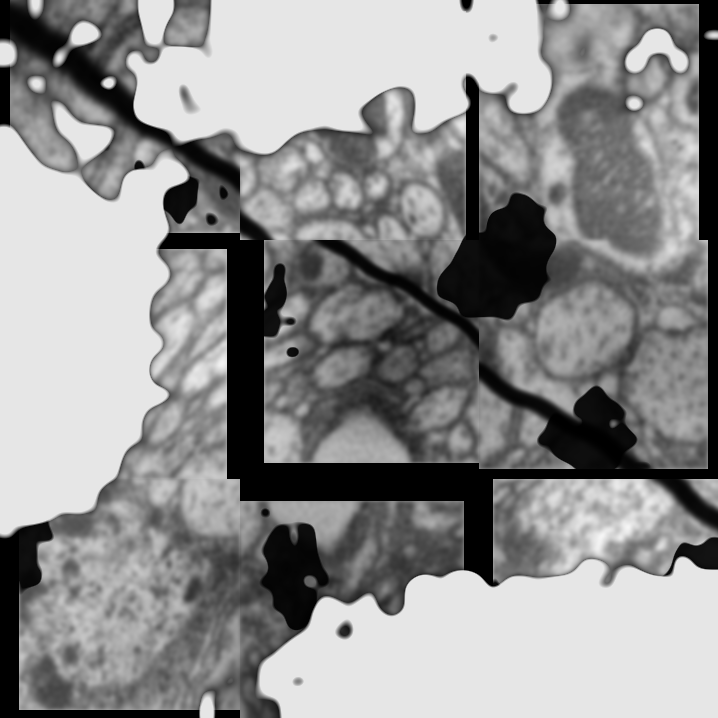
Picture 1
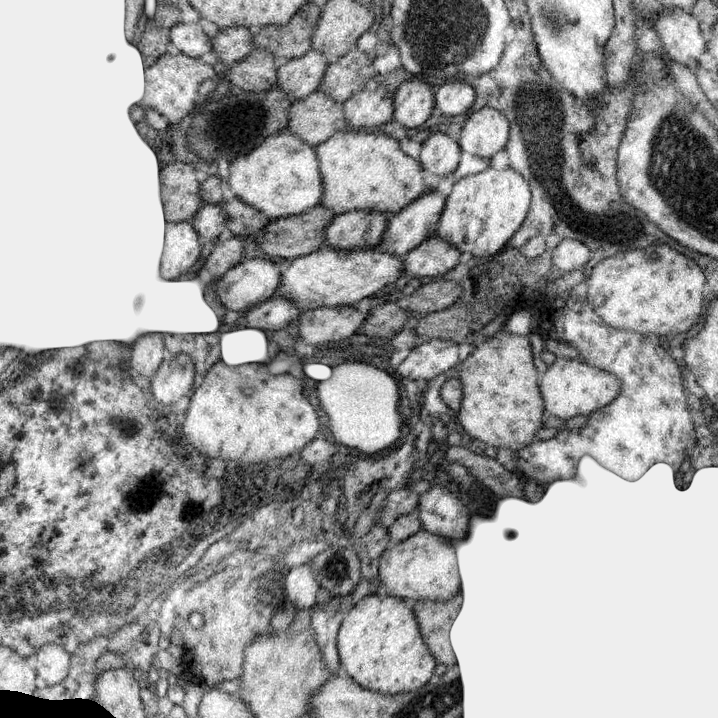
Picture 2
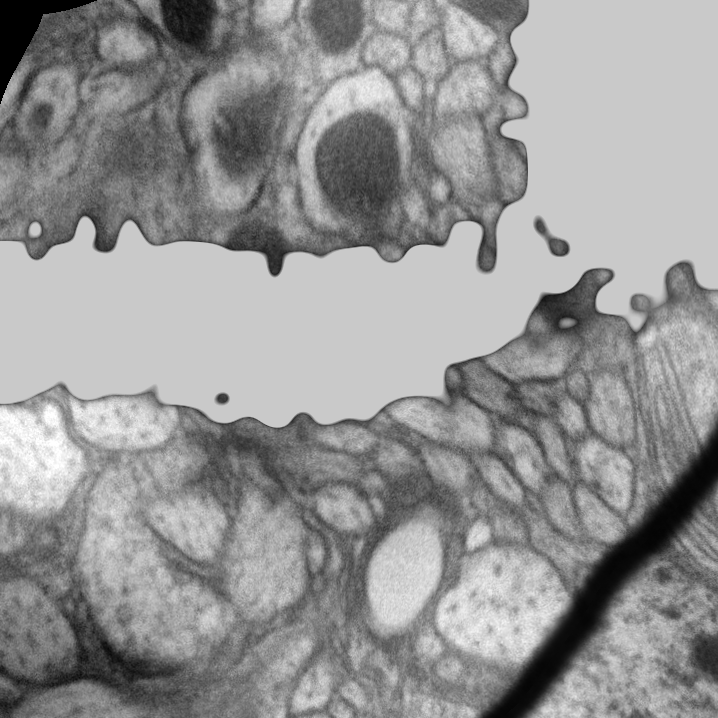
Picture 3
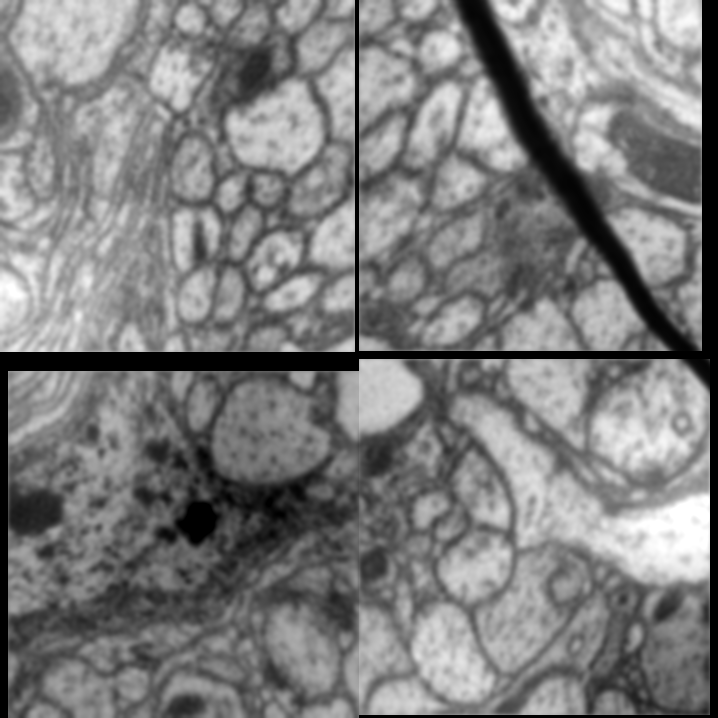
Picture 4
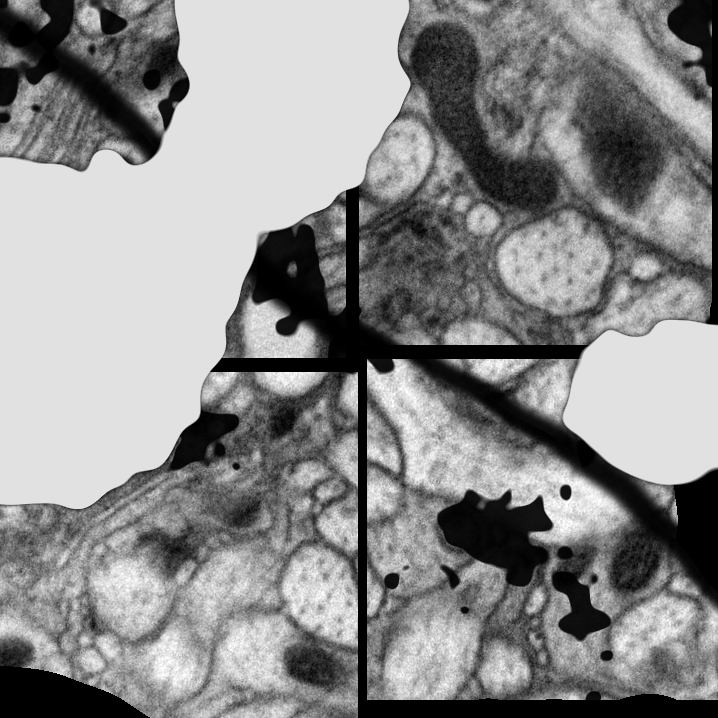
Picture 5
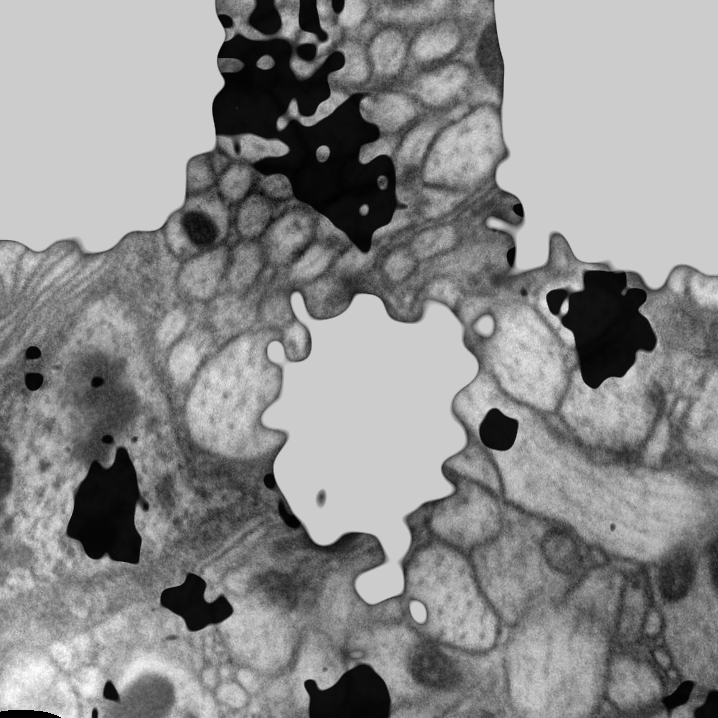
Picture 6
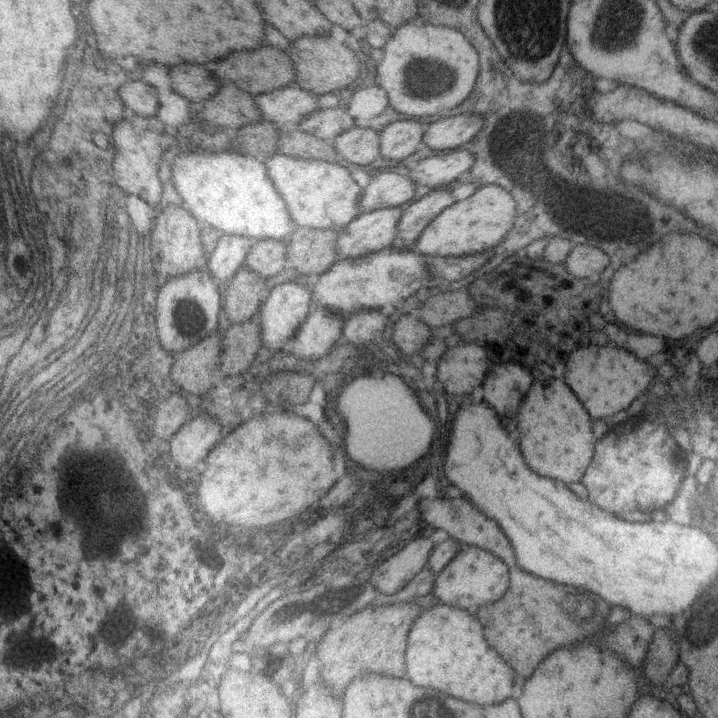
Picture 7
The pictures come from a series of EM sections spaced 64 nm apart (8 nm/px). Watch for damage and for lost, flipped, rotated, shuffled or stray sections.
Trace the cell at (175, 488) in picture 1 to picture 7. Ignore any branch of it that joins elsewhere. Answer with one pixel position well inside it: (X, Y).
(198, 437)

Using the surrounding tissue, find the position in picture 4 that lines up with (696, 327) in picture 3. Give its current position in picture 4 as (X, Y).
(120, 94)

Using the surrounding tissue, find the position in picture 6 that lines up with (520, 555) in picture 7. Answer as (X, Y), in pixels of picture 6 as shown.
(506, 487)

